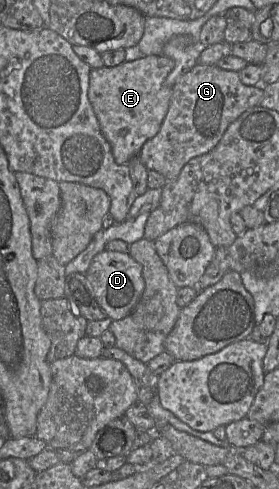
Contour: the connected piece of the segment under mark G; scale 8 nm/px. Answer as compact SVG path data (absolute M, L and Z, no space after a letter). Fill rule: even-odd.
M197 63L191 70L183 74L172 87L170 105L160 130L143 144L138 158L147 170L160 173L167 181L175 180L189 160L214 149L227 127L246 110L258 106L262 97L263 85L247 86L241 82L239 73L236 71L224 70L217 65Z

